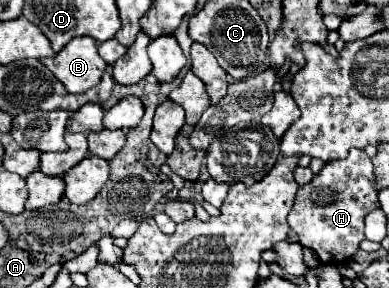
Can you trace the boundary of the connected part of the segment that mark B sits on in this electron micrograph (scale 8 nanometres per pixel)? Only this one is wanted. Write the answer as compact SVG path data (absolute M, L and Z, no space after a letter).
M89 36L71 40L53 58L41 58L41 64L45 64L71 94L87 92L97 86L107 68L97 54L97 42Z

